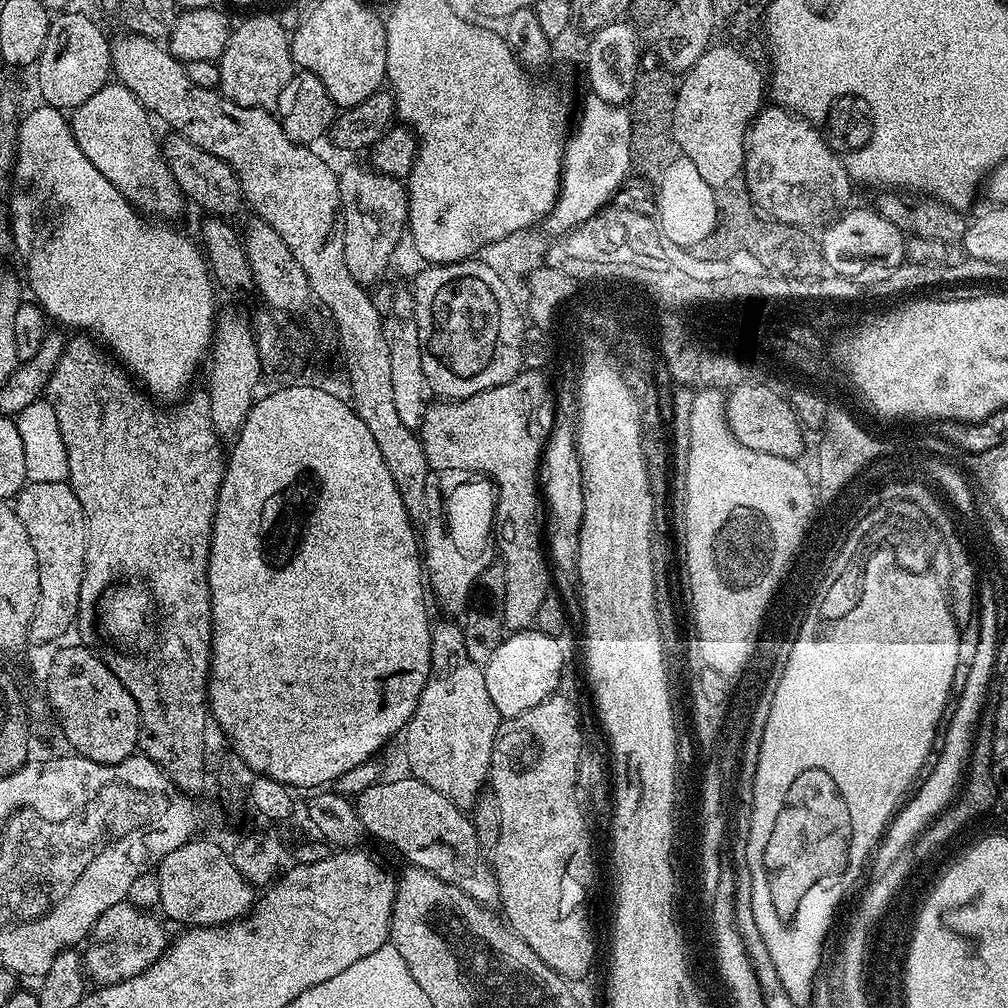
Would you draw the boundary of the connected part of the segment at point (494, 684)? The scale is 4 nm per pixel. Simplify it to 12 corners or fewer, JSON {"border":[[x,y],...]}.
{"border":[[512,632],[483,665],[500,717],[559,689],[564,652],[545,632]]}

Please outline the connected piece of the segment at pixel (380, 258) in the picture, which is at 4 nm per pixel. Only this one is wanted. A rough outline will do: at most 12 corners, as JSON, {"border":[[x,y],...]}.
{"border":[[340,168],[346,270],[371,286],[408,222],[397,177]]}

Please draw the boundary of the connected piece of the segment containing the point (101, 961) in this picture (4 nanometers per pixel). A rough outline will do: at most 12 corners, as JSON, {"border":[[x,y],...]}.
{"border":[[123,900],[94,922],[82,948],[93,985],[134,978],[170,935]]}

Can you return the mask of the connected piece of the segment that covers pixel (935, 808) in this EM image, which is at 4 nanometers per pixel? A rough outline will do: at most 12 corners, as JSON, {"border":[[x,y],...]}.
{"border":[[996,588],[979,589],[978,650],[947,717],[938,766],[874,849],[891,863],[957,799],[1002,640]]}

